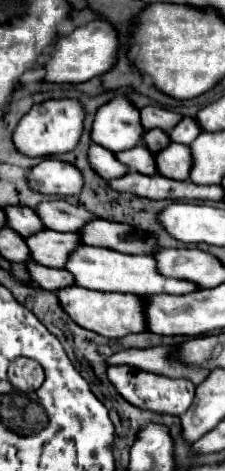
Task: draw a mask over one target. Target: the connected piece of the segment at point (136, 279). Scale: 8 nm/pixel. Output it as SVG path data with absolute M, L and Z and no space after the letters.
M78 245L68 255L64 269L74 275L74 283L78 287L102 291L102 293L118 291L118 293L134 293L134 295L144 295L144 293L176 295L176 293L190 293L196 289L196 285L192 285L190 281L176 281L176 279L160 277L160 273L156 273L156 267L150 255L126 255L126 253L118 253L104 247Z

